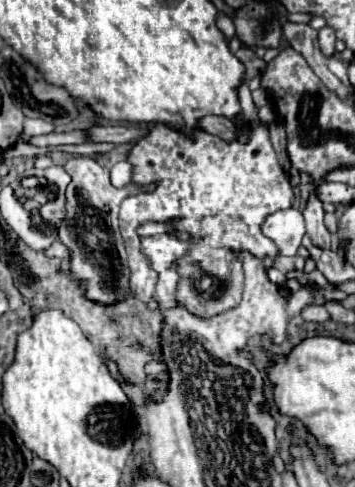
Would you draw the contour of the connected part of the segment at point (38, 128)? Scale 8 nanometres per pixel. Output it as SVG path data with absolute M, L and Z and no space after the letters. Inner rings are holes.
M27 119L23 133L33 137L33 135L47 135L47 133L53 133L53 131L55 131L53 123L47 123L43 119Z

